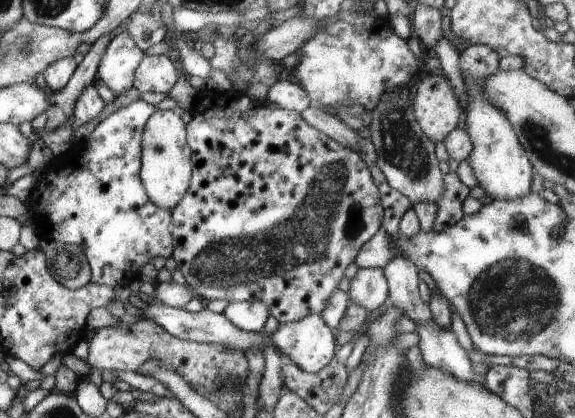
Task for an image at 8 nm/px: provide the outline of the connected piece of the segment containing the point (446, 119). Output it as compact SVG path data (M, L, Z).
M440 73L426 75L414 98L413 113L421 131L440 147L444 137L460 123L459 99L447 77Z

